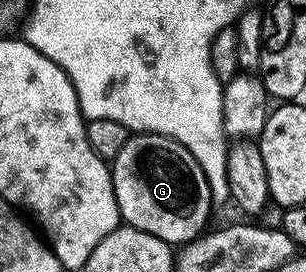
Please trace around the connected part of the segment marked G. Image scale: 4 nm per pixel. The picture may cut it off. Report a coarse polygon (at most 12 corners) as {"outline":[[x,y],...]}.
{"outline":[[163,134],[112,159],[118,212],[171,244],[207,229],[210,185]]}

